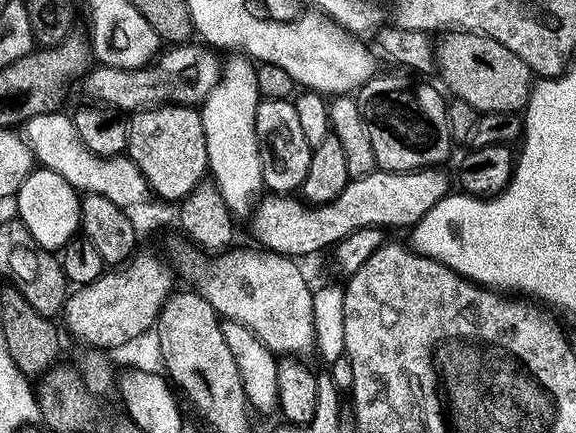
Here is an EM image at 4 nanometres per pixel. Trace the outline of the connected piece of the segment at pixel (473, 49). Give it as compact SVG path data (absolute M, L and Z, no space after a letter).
M450 31L436 44L436 66L456 99L469 103L480 114L517 113L528 105L534 76L523 59L498 40L479 33Z

